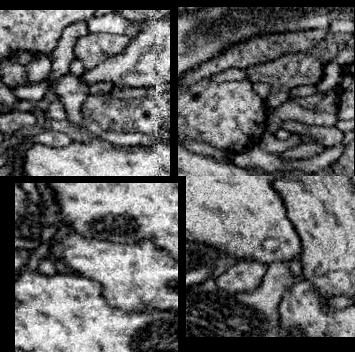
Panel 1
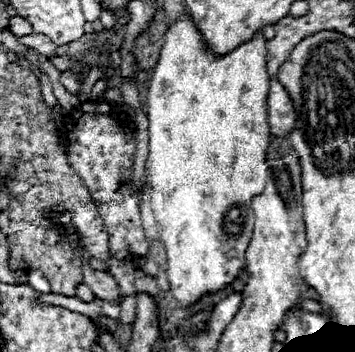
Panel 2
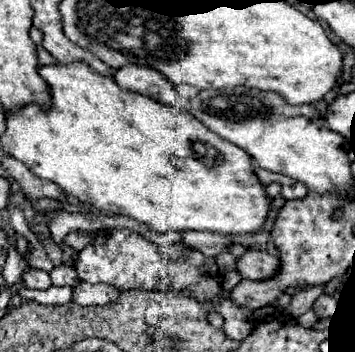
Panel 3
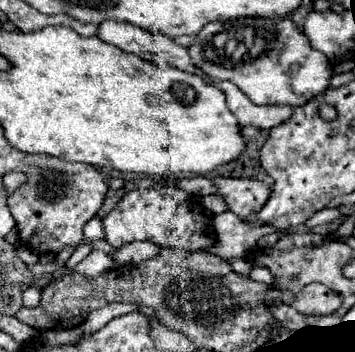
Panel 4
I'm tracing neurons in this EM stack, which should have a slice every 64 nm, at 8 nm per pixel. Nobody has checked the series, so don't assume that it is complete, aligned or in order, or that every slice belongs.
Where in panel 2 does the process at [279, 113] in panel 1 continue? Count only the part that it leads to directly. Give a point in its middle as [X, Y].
[70, 82]

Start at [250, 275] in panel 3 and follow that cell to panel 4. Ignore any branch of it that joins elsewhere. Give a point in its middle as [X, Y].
[245, 197]

